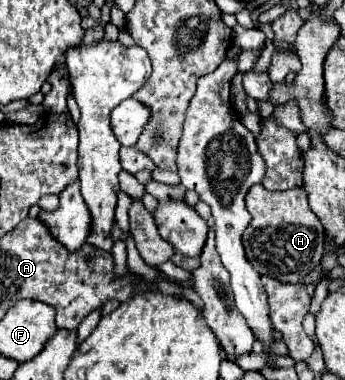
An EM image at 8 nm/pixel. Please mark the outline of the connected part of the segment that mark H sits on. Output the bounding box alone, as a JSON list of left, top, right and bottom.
[243,184,325,284]

